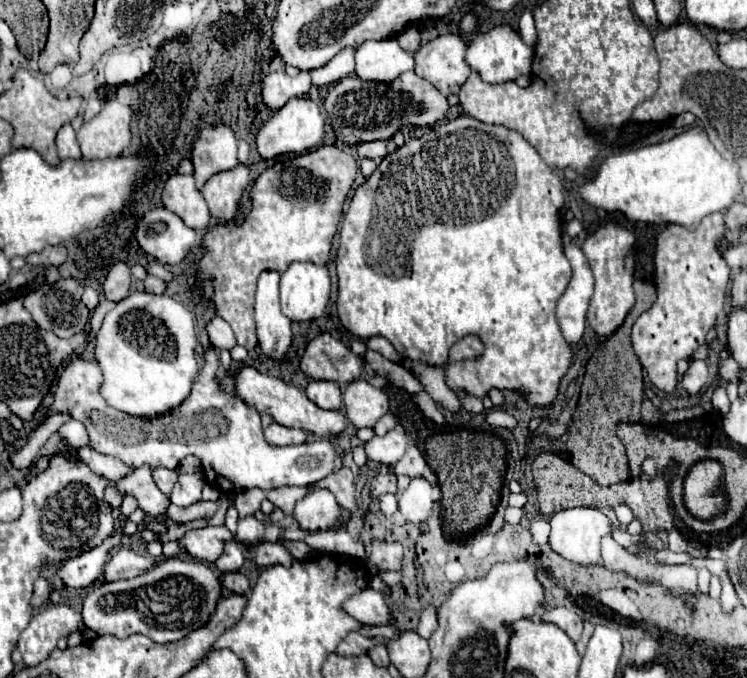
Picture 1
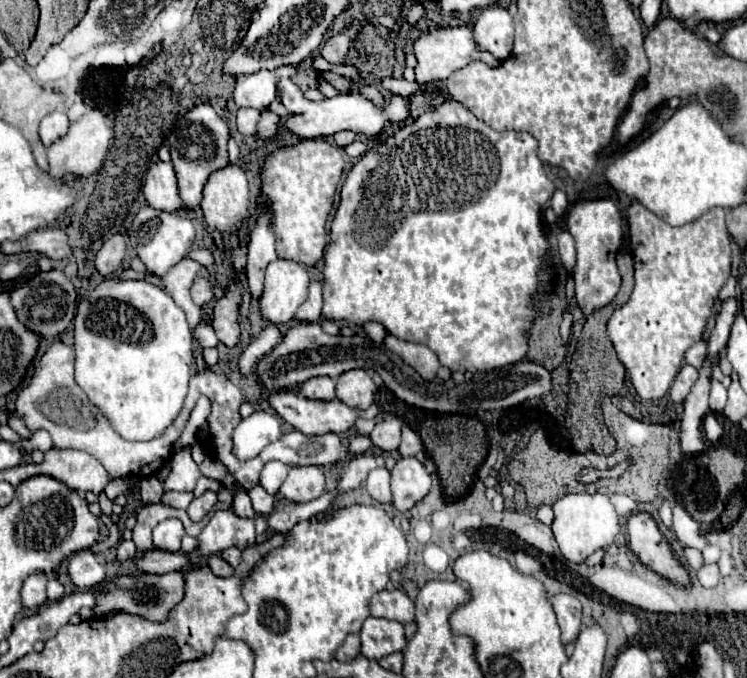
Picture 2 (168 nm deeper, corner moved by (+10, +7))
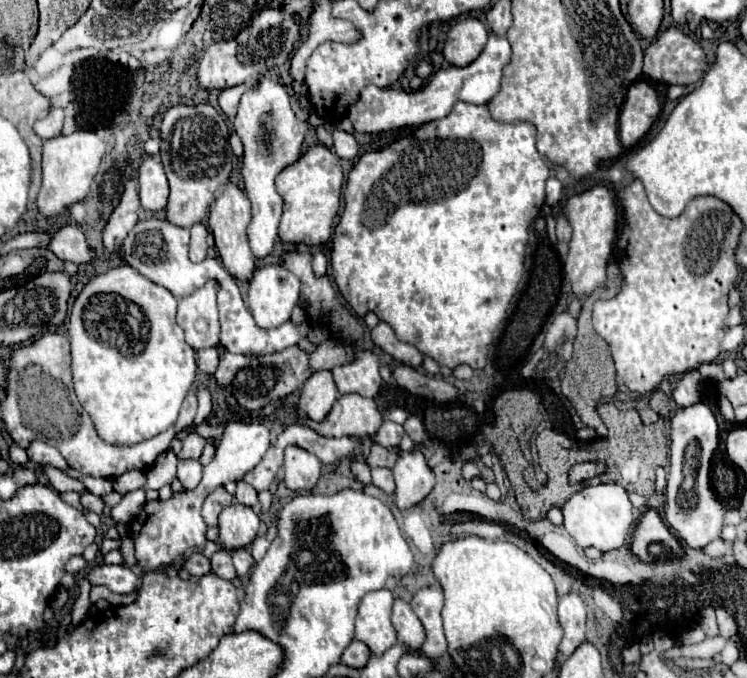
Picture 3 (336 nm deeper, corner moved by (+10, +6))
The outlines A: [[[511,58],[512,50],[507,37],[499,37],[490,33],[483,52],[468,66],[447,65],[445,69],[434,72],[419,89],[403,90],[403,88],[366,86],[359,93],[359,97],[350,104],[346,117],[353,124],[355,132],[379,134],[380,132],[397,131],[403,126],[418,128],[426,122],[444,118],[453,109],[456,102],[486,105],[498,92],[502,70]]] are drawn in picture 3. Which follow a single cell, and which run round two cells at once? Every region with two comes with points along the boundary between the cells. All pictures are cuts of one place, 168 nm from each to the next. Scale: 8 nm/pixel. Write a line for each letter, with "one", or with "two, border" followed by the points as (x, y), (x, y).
A: one

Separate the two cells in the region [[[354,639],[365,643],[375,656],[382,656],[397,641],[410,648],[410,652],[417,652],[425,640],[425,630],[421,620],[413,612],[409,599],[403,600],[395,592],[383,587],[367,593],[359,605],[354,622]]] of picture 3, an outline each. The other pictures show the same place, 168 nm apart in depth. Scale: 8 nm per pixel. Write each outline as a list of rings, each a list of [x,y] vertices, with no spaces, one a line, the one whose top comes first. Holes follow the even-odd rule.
[[[383,587],[367,593],[359,605],[354,639],[365,643],[372,655],[382,656],[398,641],[391,612],[395,595],[395,592]]]
[[[395,595],[391,612],[398,642],[410,648],[410,652],[419,651],[425,640],[425,630],[421,620],[413,612],[409,599],[403,600]]]

